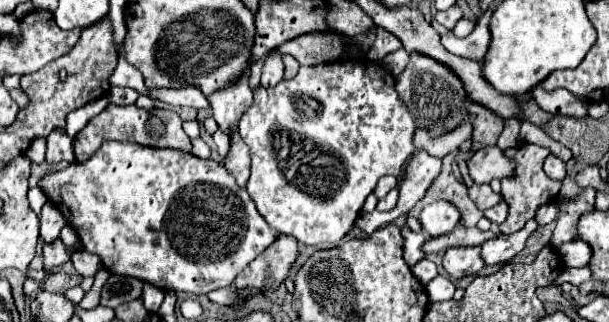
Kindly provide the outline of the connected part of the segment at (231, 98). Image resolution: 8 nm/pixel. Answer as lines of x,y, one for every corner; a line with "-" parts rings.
249,70
241,74
227,88
221,88
207,96
213,110
213,118
219,124
219,128
225,132
229,132
229,128
237,124
243,112
253,104
253,92
247,86
247,78
249,78

